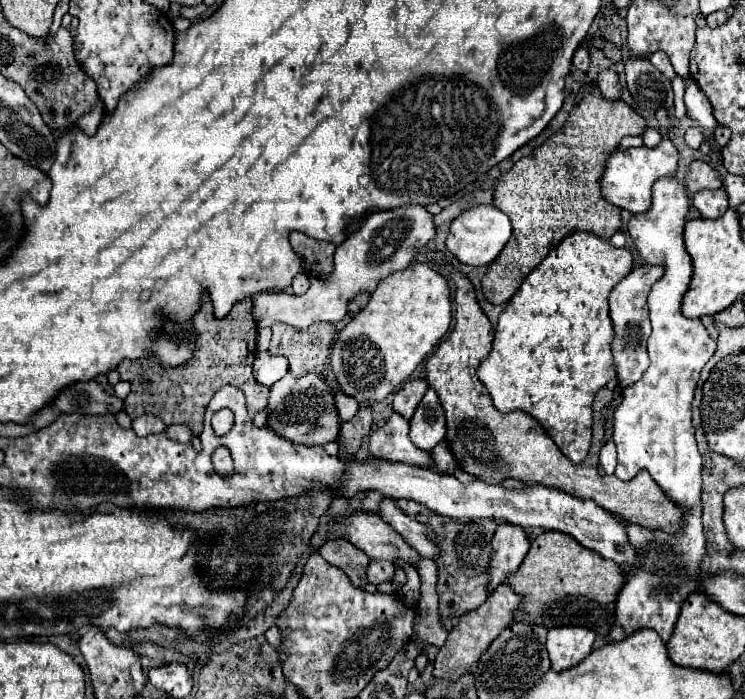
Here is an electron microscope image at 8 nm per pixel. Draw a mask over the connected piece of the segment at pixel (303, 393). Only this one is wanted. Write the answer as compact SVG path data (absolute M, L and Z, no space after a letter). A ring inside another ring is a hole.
M287 371L283 379L269 387L269 403L267 403L267 429L275 435L291 441L293 445L317 447L329 441L339 443L341 419L335 407L335 387L327 383L327 377L321 377L317 371L309 371L301 377Z

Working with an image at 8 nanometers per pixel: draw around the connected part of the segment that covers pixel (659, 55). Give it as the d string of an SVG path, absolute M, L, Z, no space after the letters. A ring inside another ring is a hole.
M657 51L657 53L653 53L651 57L649 57L649 61L651 61L651 65L653 67L657 67L669 81L673 81L675 77L677 77L677 73L675 73L675 69L671 67L671 63L669 63L669 57L667 57L667 53L665 51Z

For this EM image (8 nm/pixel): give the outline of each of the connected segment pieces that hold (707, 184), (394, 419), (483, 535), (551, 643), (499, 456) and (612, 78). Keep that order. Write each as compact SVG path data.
M693 161L687 169L685 177L685 187L693 195L701 189L719 189L721 187L721 177L717 171L713 171L707 163L703 161Z
M393 413L383 427L371 433L369 457L379 461L399 461L407 465L429 467L431 457L427 451L417 449L409 439L409 423L399 413Z
M399 499L397 505L413 519L429 527L435 537L437 537L437 549L441 551L435 557L437 563L437 593L439 593L439 607L441 607L441 617L445 617L445 627L451 629L457 619L471 611L477 609L489 595L487 585L489 585L489 559L491 559L491 539L497 527L495 519L473 519L473 521L457 521L451 517L443 517L433 513L431 509L425 509L425 505L409 499Z
M555 627L547 635L547 651L553 671L579 665L593 649L595 633L587 627Z
M441 251L427 255L433 263L443 265L445 277L453 281L455 293L455 327L451 335L435 349L427 359L425 373L427 383L437 391L447 419L447 443L465 473L477 475L485 483L501 483L505 479L519 479L525 483L539 483L545 487L557 487L573 497L591 499L605 511L621 517L629 523L657 527L665 531L677 531L681 527L681 509L677 509L661 489L651 481L647 471L637 473L633 481L621 481L613 475L601 475L599 449L603 441L603 421L593 423L593 443L583 463L573 465L553 443L553 439L523 411L501 413L493 407L487 389L477 379L477 365L481 357L487 357L493 341L493 327L487 315L481 311L471 281L453 269Z
M603 69L599 73L599 79L597 79L597 85L599 85L599 91L601 95L607 99L607 101L617 101L619 95L621 95L621 85L619 85L619 77L613 69Z

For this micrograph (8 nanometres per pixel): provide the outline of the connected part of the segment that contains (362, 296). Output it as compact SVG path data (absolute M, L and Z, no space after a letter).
M359 293L357 297L353 297L353 299L349 301L349 313L351 313L351 315L359 313L359 311L361 311L361 309L367 305L369 297L371 297L371 293Z

